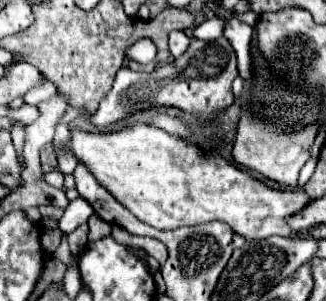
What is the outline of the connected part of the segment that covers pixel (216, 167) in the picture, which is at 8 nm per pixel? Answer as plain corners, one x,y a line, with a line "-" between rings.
150,125
124,127
124,129
112,131
112,133
90,133
90,131
74,129
74,131
70,131
70,141
62,147
62,151
72,153
72,155
78,159
78,163
82,163
82,165
98,179
98,183
100,183
102,187
106,187
106,191
110,191
134,217
138,217
140,221
144,221
144,223
148,223
148,225
152,225
152,227
156,227
156,229
162,229
162,231
166,231
166,229
178,229
178,227
184,227
184,225
200,225
200,223
208,223
208,221
218,219
218,221
226,221
236,233
240,233
240,235
246,237
246,239
266,239
268,235
282,235
282,237
284,237
284,235
292,235
292,229
288,227
286,219
288,219
292,213
300,211
300,209
310,201
310,197
308,197
304,191
280,191
280,189
270,189
270,187
262,185
260,181
256,181
254,177
250,177
248,173
244,173
244,171
240,171
238,167
234,167
232,163
228,163
222,155
208,155
208,157
204,157
204,153
202,153
198,147
188,145
188,143
184,143
184,141
178,141
176,137
172,137
172,135
164,133
164,131
158,131
156,127
150,127

